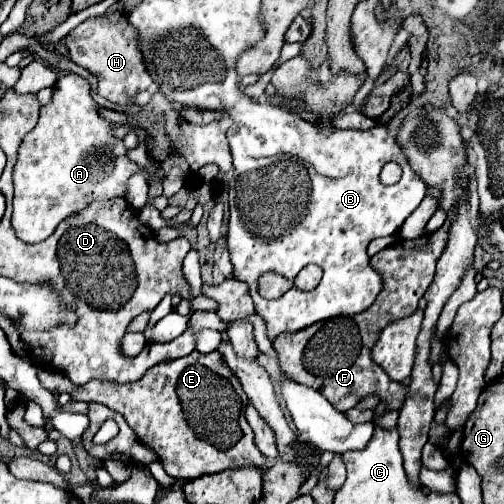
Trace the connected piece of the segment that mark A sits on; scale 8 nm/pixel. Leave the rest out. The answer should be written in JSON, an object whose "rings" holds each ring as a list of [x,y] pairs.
{"rings":[[[77,74],[63,76],[59,84],[55,84],[53,88],[53,102],[41,108],[37,126],[33,128],[33,132],[29,132],[29,136],[25,136],[19,148],[19,162],[13,172],[14,197],[11,224],[15,234],[23,242],[41,242],[53,234],[53,230],[61,220],[81,210],[85,204],[89,204],[89,200],[125,196],[127,178],[133,172],[141,170],[125,156],[125,152],[127,148],[123,146],[123,142],[111,134],[109,122],[97,114],[97,104],[89,96],[89,82]]]}

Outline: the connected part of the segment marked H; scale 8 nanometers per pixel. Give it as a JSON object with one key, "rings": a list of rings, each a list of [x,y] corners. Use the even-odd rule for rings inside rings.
{"rings":[[[113,12],[109,18],[89,18],[67,34],[67,48],[71,60],[87,68],[99,80],[99,94],[115,104],[133,104],[135,94],[151,86],[151,78],[143,66],[141,52],[137,50],[137,30],[125,20],[121,12]]]}

